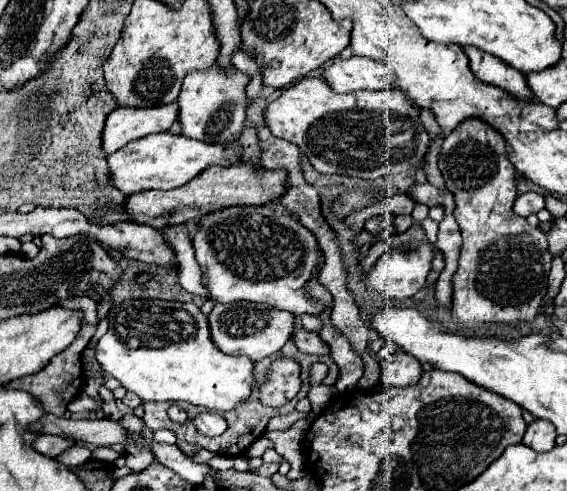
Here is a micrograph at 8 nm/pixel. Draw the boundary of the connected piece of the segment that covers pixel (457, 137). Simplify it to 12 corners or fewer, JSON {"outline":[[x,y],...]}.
{"outline":[[483,119],[439,169],[463,235],[453,321],[531,323],[545,233],[513,213],[517,171]]}

